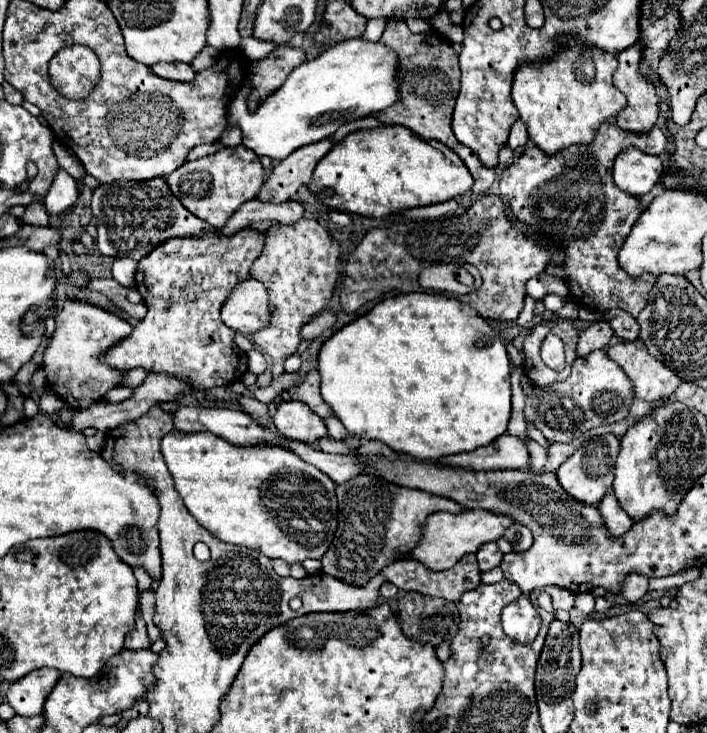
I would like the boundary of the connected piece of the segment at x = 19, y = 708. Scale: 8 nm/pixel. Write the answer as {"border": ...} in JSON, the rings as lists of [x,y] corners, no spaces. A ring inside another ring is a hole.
{"border":[[[35,669],[23,679],[11,683],[7,691],[7,703],[17,715],[41,715],[43,705],[59,677],[61,673],[57,673],[57,669]]]}

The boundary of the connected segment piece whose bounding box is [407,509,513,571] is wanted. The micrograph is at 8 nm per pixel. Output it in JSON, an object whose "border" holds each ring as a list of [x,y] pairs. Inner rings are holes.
{"border":[[[465,509],[461,515],[451,515],[451,513],[431,513],[427,521],[423,523],[425,527],[421,529],[423,535],[419,543],[407,553],[407,557],[423,563],[431,571],[443,571],[453,567],[463,555],[475,553],[483,543],[497,541],[503,535],[503,529],[509,527],[513,519],[495,515],[491,511],[477,511],[477,509]]]}

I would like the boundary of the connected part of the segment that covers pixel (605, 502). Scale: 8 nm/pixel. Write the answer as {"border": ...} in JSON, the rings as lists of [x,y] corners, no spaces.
{"border":[[[613,493],[605,495],[599,501],[599,511],[605,519],[607,529],[611,529],[611,535],[615,535],[615,537],[619,537],[619,533],[625,533],[633,525],[633,519],[629,519],[629,515],[625,513],[625,509],[621,507],[621,503],[617,501],[617,497]]]}

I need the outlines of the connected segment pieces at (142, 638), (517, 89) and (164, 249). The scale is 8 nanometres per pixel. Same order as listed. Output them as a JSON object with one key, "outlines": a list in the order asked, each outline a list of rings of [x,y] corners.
{"outlines":[[[[139,615],[135,631],[129,633],[129,637],[125,639],[125,649],[149,649],[149,647],[151,647],[151,641],[147,635],[147,625],[145,625],[143,617]]],[[[569,39],[561,41],[567,43],[565,53],[559,53],[543,65],[521,65],[517,69],[511,93],[529,137],[545,155],[555,155],[571,145],[593,143],[601,123],[617,117],[627,105],[625,95],[613,85],[613,73],[617,69],[613,55],[599,53],[589,45]]],[[[247,227],[229,237],[205,231],[199,237],[173,237],[157,245],[147,257],[139,261],[135,275],[135,287],[141,293],[149,311],[145,319],[133,327],[129,337],[117,341],[115,345],[111,345],[107,351],[101,353],[103,363],[121,371],[143,367],[147,373],[163,373],[179,381],[187,381],[197,389],[221,387],[241,379],[243,373],[247,371],[247,355],[245,351],[239,353],[233,341],[235,337],[233,329],[225,327],[225,341],[223,341],[223,323],[219,321],[221,319],[219,311],[225,297],[231,293],[233,283],[249,277],[249,267],[259,257],[263,241],[265,241],[263,233],[259,233],[253,227]]]]}

